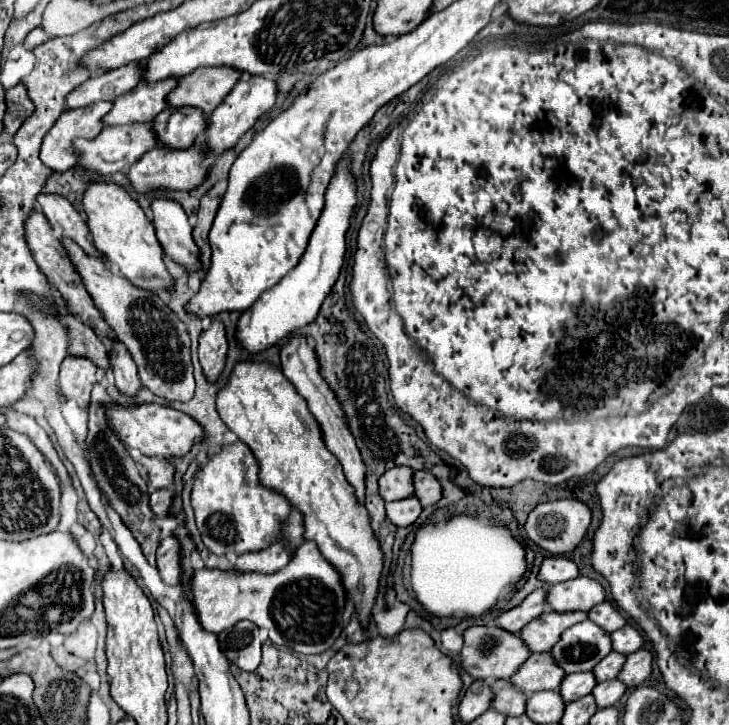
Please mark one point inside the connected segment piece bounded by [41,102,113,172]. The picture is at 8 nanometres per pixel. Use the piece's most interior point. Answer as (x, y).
(58, 152)

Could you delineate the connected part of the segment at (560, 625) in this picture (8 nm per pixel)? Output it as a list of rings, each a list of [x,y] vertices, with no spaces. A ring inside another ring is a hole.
[[[547,608],[541,616],[525,624],[519,636],[531,652],[549,652],[559,640],[559,636],[565,632],[565,628],[569,628],[571,624],[583,622],[585,618],[587,618],[585,612],[561,612],[559,614]]]

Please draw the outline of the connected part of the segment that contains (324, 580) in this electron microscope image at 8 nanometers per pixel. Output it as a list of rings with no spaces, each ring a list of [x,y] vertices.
[[[305,540],[293,560],[273,574],[217,568],[197,570],[191,578],[191,598],[205,630],[219,634],[239,620],[249,620],[265,628],[277,648],[291,648],[297,654],[321,654],[329,650],[345,628],[347,592],[341,576],[311,540]]]

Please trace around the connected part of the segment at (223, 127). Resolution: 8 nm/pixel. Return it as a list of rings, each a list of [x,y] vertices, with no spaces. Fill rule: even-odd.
[[[249,76],[249,80],[239,80],[231,94],[221,102],[221,106],[209,114],[209,128],[205,132],[207,150],[211,156],[221,154],[235,146],[235,142],[263,116],[277,100],[277,82],[265,76]]]

